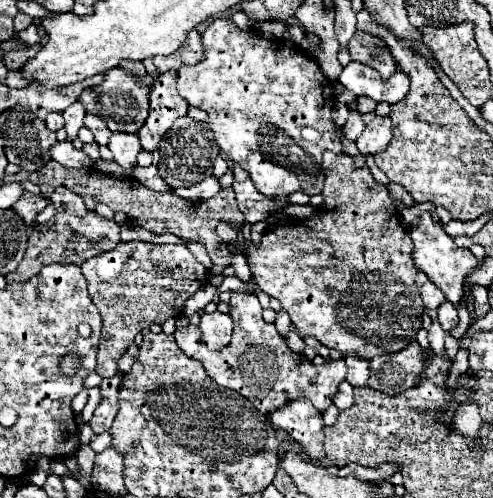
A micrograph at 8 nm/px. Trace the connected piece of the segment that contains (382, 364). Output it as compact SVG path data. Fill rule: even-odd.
M412 340L412 344L408 344L402 352L374 356L368 362L368 386L384 394L398 394L416 386L424 372L424 358L416 340Z

